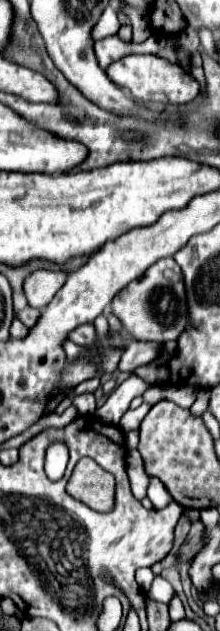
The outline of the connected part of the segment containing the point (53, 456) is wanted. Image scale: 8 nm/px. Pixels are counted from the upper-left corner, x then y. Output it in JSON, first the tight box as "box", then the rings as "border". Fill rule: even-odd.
{"box":[48,443,68,479],"border":[[[54,443],[54,447],[48,447],[48,477],[50,479],[60,479],[66,471],[68,465],[68,447],[62,443]]]}

